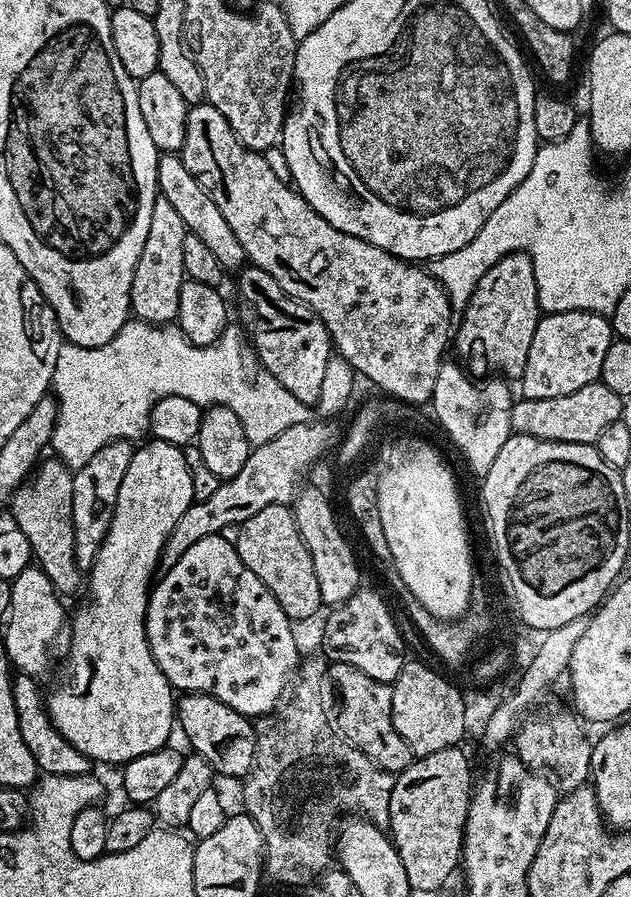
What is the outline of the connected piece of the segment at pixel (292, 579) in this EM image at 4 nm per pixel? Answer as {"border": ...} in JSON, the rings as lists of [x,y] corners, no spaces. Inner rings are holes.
{"border":[[[275,504],[258,510],[254,518],[239,525],[236,534],[234,543],[242,562],[250,570],[254,570],[254,574],[258,574],[260,581],[270,590],[270,594],[274,594],[289,620],[308,620],[316,611],[321,611],[314,562],[310,562],[310,550],[306,550],[298,534],[298,526],[294,522],[294,514],[289,505]]]}

